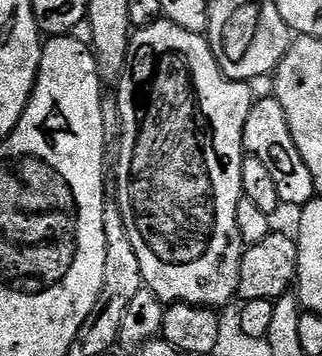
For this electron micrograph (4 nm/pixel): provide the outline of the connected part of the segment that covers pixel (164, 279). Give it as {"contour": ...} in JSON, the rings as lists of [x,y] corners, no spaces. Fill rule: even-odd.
{"contour":[[[161,18],[157,23],[149,23],[146,27],[139,27],[130,36],[130,58],[128,60],[128,74],[121,80],[118,91],[118,115],[122,118],[122,144],[118,147],[118,196],[116,202],[120,213],[124,217],[124,225],[128,229],[128,237],[132,241],[132,249],[136,249],[136,257],[140,257],[140,273],[142,274],[142,282],[158,299],[163,299],[163,304],[172,303],[192,303],[196,307],[208,307],[211,309],[222,309],[222,306],[231,298],[232,300],[238,294],[238,281],[240,279],[240,261],[242,260],[242,252],[244,244],[240,237],[240,229],[236,225],[236,209],[238,203],[244,198],[242,194],[242,182],[240,181],[240,169],[244,152],[242,149],[242,138],[244,137],[244,121],[248,121],[248,113],[252,102],[252,94],[250,95],[251,84],[246,81],[229,79],[220,69],[220,65],[216,61],[216,57],[210,48],[210,40],[206,35],[197,35],[196,33],[188,33],[188,29],[180,29],[180,25],[172,25],[168,20]]]}

